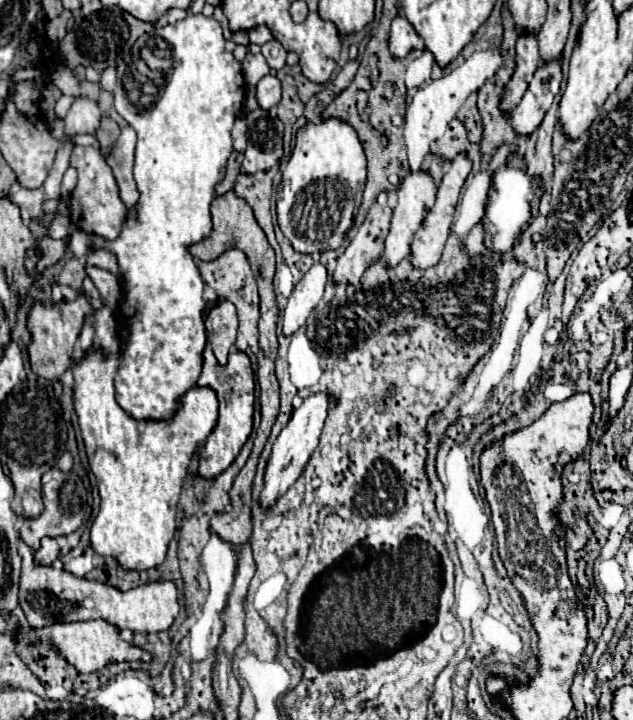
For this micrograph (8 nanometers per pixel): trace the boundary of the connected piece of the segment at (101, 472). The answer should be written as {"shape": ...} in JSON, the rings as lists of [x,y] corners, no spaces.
{"shape":[[[90,348],[80,362],[74,362],[72,364],[72,374],[74,374],[74,380],[76,380],[76,388],[74,388],[74,408],[76,408],[76,414],[78,414],[78,422],[80,422],[80,430],[82,430],[82,438],[84,438],[84,444],[86,444],[86,454],[88,454],[88,460],[90,460],[90,468],[92,468],[92,474],[96,476],[96,482],[98,482],[98,492],[100,492],[100,512],[98,516],[94,518],[92,522],[92,538],[90,538],[90,544],[92,544],[92,550],[100,556],[110,556],[110,558],[116,558],[118,564],[124,568],[124,570],[148,570],[148,568],[156,568],[164,562],[166,558],[166,550],[168,550],[168,542],[172,540],[174,532],[176,532],[176,504],[178,504],[178,498],[180,498],[180,490],[182,490],[182,484],[184,484],[184,478],[188,474],[188,466],[190,466],[190,460],[192,460],[192,454],[198,450],[198,446],[212,434],[216,422],[218,422],[218,400],[216,400],[216,394],[210,390],[210,388],[192,388],[188,390],[184,396],[182,396],[182,408],[174,414],[172,420],[168,422],[140,422],[140,420],[134,420],[130,418],[116,402],[114,398],[114,376],[116,376],[116,370],[118,370],[118,356],[104,356],[102,350],[96,350],[96,348]]]}

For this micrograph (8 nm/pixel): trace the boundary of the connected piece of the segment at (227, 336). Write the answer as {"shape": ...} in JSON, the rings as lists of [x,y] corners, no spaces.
{"shape":[[[220,300],[218,306],[208,312],[206,330],[218,362],[226,364],[226,356],[236,342],[236,330],[238,330],[234,304],[230,304],[228,300]]]}

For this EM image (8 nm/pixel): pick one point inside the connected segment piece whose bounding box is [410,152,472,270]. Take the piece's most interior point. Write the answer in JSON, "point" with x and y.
{"point":[428,245]}

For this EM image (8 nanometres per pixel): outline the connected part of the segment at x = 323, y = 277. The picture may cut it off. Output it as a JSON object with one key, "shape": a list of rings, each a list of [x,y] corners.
{"shape":[[[314,264],[304,274],[304,278],[296,284],[296,288],[284,308],[284,318],[282,318],[282,334],[284,336],[294,334],[300,326],[306,324],[308,316],[314,312],[314,308],[322,300],[326,282],[328,282],[326,268],[322,264]]]}

